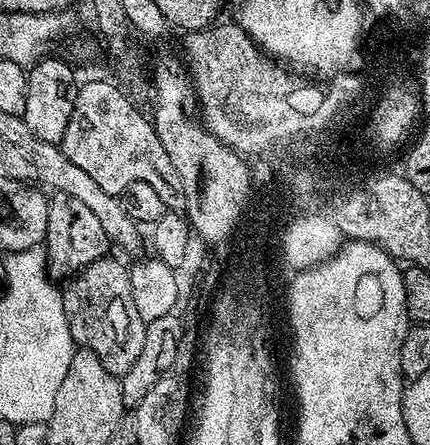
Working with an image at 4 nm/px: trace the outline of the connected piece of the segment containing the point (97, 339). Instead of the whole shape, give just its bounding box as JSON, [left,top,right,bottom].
[62,255,146,378]

